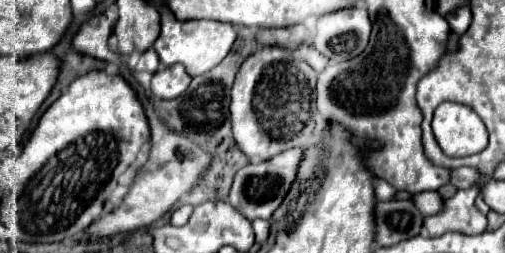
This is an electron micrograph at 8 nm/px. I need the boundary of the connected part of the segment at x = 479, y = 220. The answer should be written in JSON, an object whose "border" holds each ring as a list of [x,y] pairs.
{"border":[[[471,185],[469,189],[457,190],[451,199],[443,199],[443,209],[431,217],[423,219],[423,229],[435,237],[447,231],[459,233],[483,233],[487,227],[487,217],[475,209],[475,199],[479,195],[479,187]]]}

